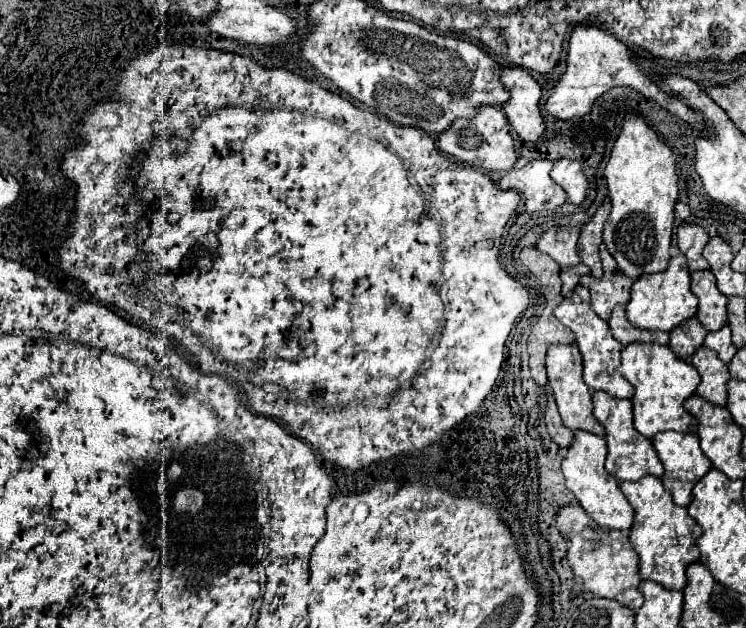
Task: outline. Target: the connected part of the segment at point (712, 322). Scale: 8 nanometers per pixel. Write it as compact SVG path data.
M711 270L691 274L691 292L699 300L697 318L709 332L727 324L727 296L717 290Z

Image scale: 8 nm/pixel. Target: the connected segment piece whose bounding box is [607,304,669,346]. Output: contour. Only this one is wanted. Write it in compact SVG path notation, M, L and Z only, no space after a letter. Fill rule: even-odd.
M617 304L617 308L613 308L611 318L607 320L613 336L623 344L631 344L631 342L655 342L655 344L669 344L669 334L667 332L645 332L639 328L633 328L625 316L623 306Z

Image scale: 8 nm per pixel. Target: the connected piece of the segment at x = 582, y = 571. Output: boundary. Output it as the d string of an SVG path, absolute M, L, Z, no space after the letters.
M559 506L555 516L555 528L559 534L569 542L567 560L573 568L575 578L583 584L587 592L591 592L597 598L613 598L619 604L637 610L643 604L643 596L637 592L639 588L639 572L637 572L637 554L629 542L627 530L613 532L613 530L601 530L593 524L593 520L587 516L587 512L581 506Z

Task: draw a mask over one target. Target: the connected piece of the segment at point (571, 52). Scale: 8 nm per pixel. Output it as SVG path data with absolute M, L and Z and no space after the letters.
M577 24L569 36L565 72L561 74L551 96L543 104L543 110L555 120L569 120L573 116L583 116L591 110L591 104L613 86L635 88L637 92L653 100L657 100L663 94L663 90L631 60L631 50L623 42L619 42L613 34L607 34L597 26Z

